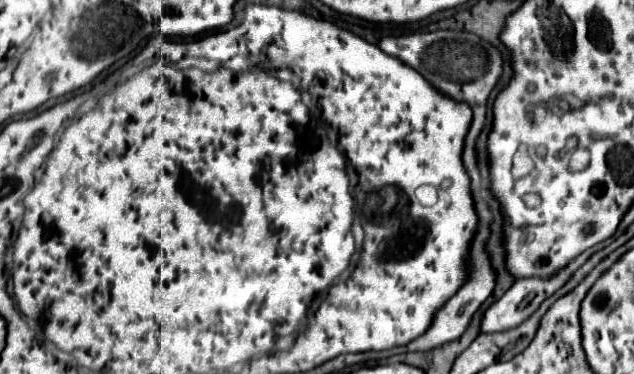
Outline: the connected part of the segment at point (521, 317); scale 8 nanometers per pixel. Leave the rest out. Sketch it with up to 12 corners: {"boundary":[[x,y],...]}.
{"boundary":[[585,250],[553,280],[517,280],[489,306],[481,332],[515,328],[571,278]]}

